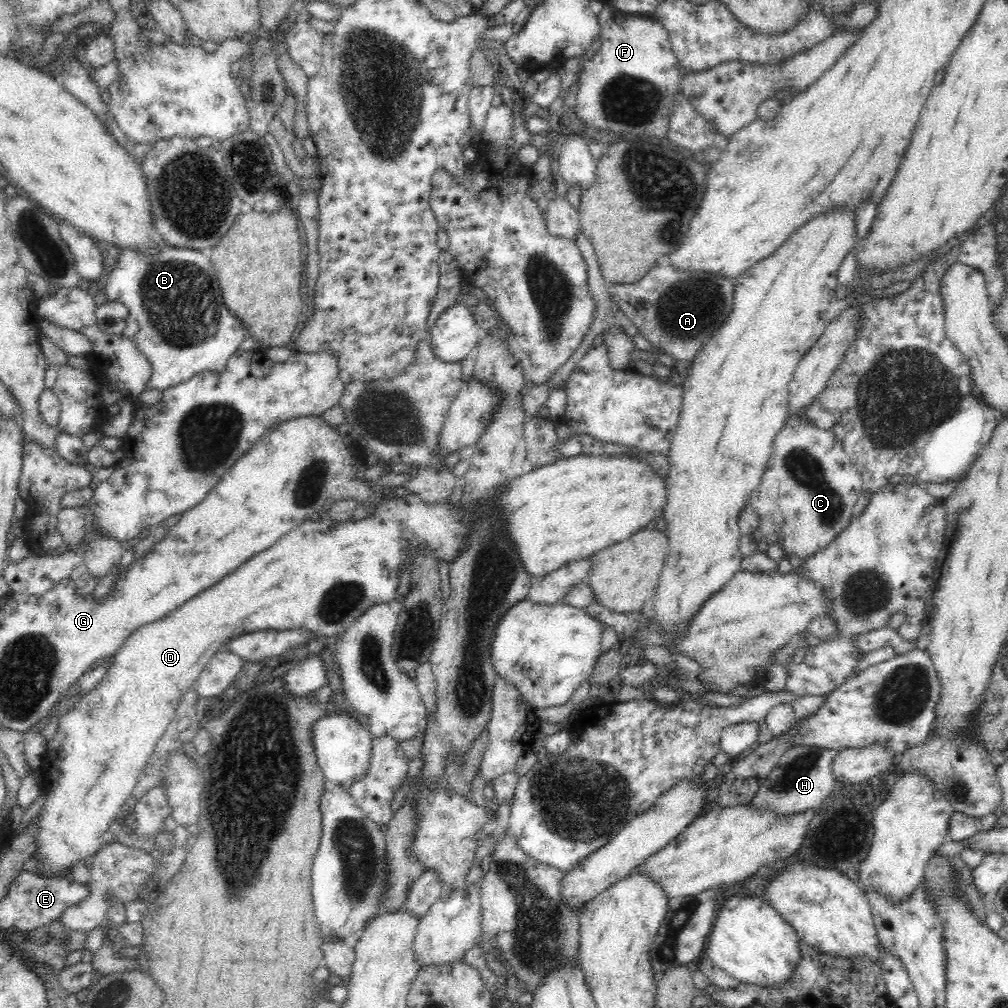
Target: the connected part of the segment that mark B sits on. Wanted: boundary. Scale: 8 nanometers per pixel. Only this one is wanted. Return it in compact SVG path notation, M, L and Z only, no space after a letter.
M159 243L156 247L156 252L139 254L139 250L135 250L133 246L118 246L120 254L114 270L108 274L104 294L108 301L122 303L137 320L138 330L131 339L148 359L151 372L148 384L144 388L163 391L168 386L186 382L200 372L221 373L226 368L228 359L247 336L242 323L224 305L217 274L210 258L200 250L168 247L165 243Z

